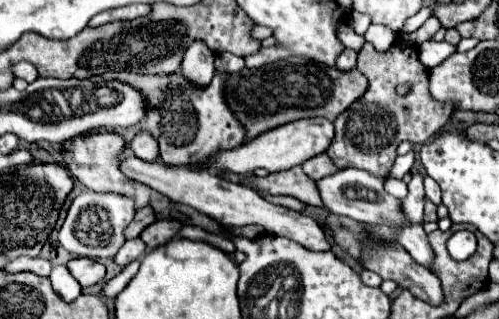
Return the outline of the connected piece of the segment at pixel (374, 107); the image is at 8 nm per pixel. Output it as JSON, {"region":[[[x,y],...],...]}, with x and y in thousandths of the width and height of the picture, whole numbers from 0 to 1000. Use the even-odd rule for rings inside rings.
{"region":[[[731,135],[715,179],[715,216],[735,241],[739,273],[719,317],[691,342],[671,373],[671,436],[655,467],[655,486],[679,530],[715,524],[731,530],[756,555],[776,555],[792,492],[796,455],[804,442],[856,448],[904,367],[904,329],[880,329],[860,292],[860,216],[844,204],[836,147],[784,141],[776,160],[756,160],[747,141]],[[824,254],[828,279],[820,298],[796,298],[796,260]]]}

